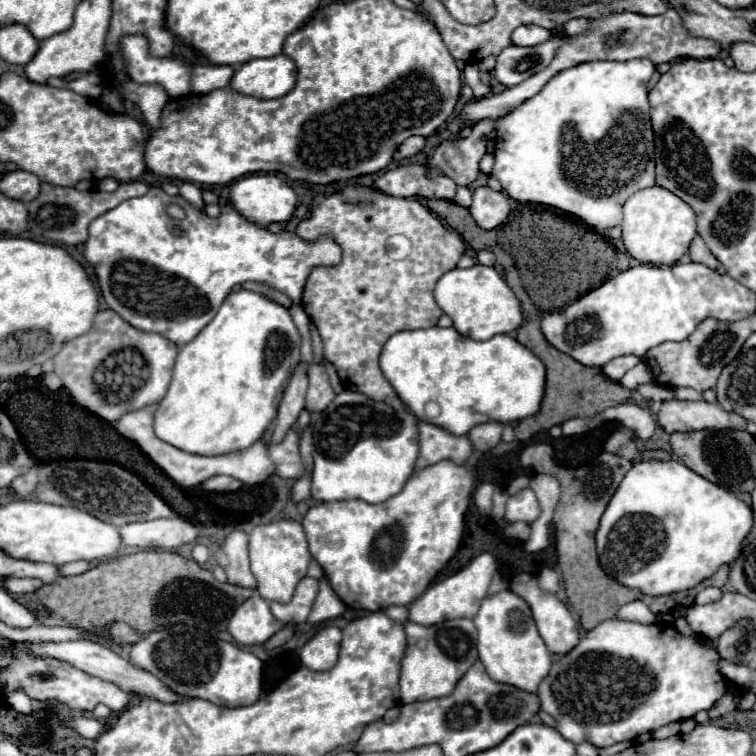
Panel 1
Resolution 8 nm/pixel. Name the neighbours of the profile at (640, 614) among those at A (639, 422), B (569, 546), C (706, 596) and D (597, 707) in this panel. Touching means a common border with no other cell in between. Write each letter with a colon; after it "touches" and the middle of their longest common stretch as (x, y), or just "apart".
A: apart
B: touches (649, 608)
C: apart
D: touches (635, 621)

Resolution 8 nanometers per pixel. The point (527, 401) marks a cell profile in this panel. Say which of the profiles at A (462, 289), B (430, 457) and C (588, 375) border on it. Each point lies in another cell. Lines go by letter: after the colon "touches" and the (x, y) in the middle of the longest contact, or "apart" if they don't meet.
A: touches (480, 340)
B: touches (443, 427)
C: touches (545, 376)

